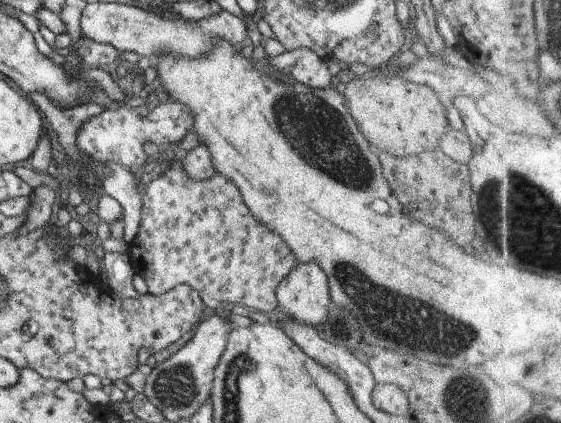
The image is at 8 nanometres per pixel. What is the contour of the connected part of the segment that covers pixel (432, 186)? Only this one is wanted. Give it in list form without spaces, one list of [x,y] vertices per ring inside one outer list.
[[[438,149],[406,155],[404,158],[379,152],[377,157],[382,176],[405,215],[424,223],[430,229],[442,231],[458,247],[470,243],[475,231],[469,205],[471,185],[466,164],[454,162]]]

